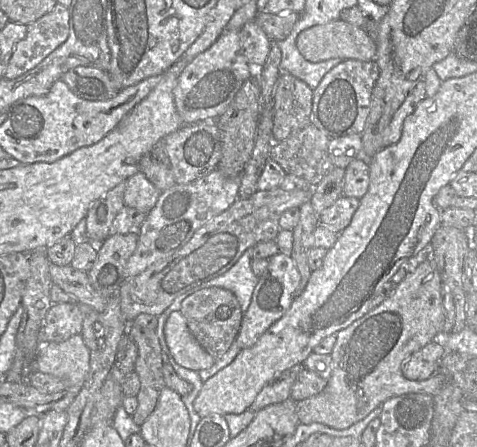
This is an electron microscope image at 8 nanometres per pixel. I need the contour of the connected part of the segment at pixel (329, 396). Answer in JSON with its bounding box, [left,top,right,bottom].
[296,259,447,430]

